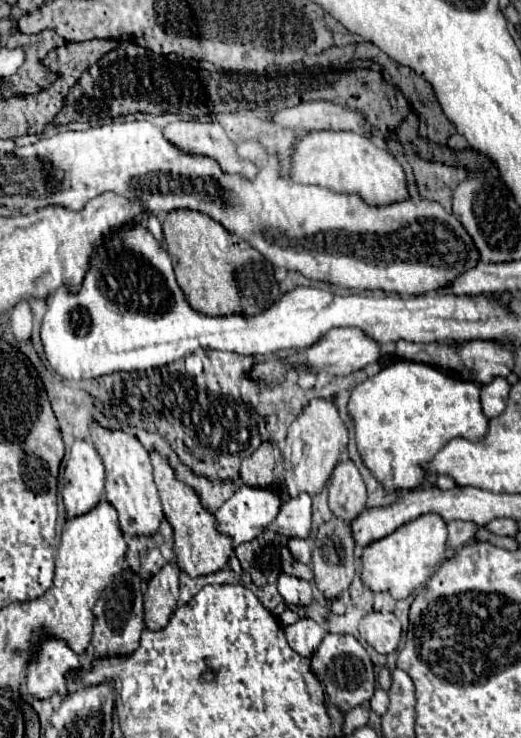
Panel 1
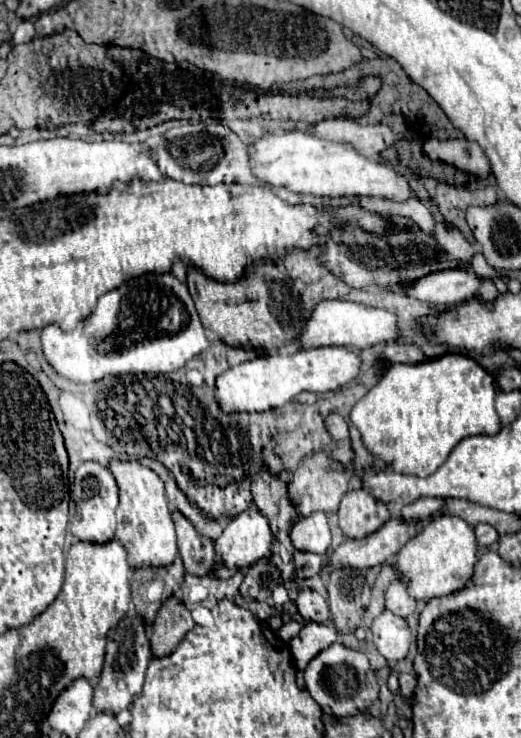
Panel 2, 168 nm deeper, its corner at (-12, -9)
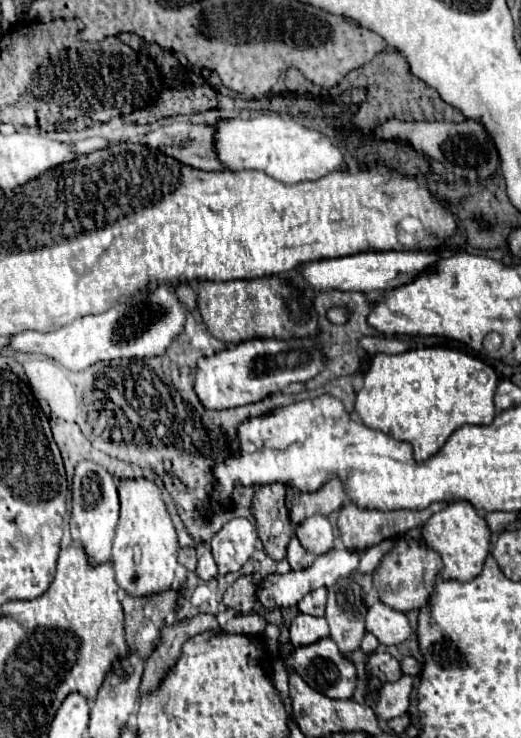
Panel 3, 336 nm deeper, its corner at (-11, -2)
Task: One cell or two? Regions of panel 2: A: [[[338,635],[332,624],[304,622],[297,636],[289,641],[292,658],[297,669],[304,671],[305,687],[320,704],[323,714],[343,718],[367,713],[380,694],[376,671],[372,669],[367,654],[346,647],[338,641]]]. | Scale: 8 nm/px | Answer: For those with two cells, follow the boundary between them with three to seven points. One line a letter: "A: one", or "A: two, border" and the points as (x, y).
A: two, border (337, 641), (322, 649), (302, 670)

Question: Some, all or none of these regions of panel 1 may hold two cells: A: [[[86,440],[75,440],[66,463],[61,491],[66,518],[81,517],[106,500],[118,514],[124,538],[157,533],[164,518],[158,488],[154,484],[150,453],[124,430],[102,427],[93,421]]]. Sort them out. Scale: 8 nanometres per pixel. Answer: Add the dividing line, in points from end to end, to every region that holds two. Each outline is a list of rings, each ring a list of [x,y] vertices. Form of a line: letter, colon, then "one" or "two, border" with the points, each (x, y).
A: two, border (88, 438), (100, 457), (104, 468), (105, 499)

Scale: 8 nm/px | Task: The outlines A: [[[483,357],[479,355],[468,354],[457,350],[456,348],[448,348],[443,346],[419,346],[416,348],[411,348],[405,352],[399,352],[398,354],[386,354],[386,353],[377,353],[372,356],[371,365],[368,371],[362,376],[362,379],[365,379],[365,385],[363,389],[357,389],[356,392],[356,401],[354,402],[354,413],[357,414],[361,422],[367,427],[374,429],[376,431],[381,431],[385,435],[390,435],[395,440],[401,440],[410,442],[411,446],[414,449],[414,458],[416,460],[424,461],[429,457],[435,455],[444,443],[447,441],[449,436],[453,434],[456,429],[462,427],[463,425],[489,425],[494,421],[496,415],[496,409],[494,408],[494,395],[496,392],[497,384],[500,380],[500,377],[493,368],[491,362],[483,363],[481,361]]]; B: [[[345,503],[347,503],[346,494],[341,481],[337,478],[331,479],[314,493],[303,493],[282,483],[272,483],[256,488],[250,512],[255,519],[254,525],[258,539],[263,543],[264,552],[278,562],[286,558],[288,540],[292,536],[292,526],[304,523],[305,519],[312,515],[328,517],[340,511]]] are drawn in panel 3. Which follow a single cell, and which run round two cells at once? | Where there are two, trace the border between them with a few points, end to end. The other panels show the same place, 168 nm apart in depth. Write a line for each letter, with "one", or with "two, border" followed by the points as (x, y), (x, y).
A: one
B: two, border (286, 486), (285, 505), (292, 525)

